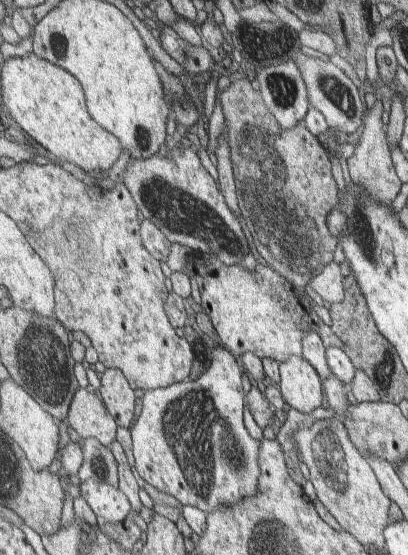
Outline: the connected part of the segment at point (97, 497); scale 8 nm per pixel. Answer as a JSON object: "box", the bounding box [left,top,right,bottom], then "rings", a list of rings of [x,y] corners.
{"box":[79,478,130,524],"rings":[[[86,478],[79,486],[82,498],[99,518],[111,524],[123,524],[130,515],[129,498],[111,484]]]}

